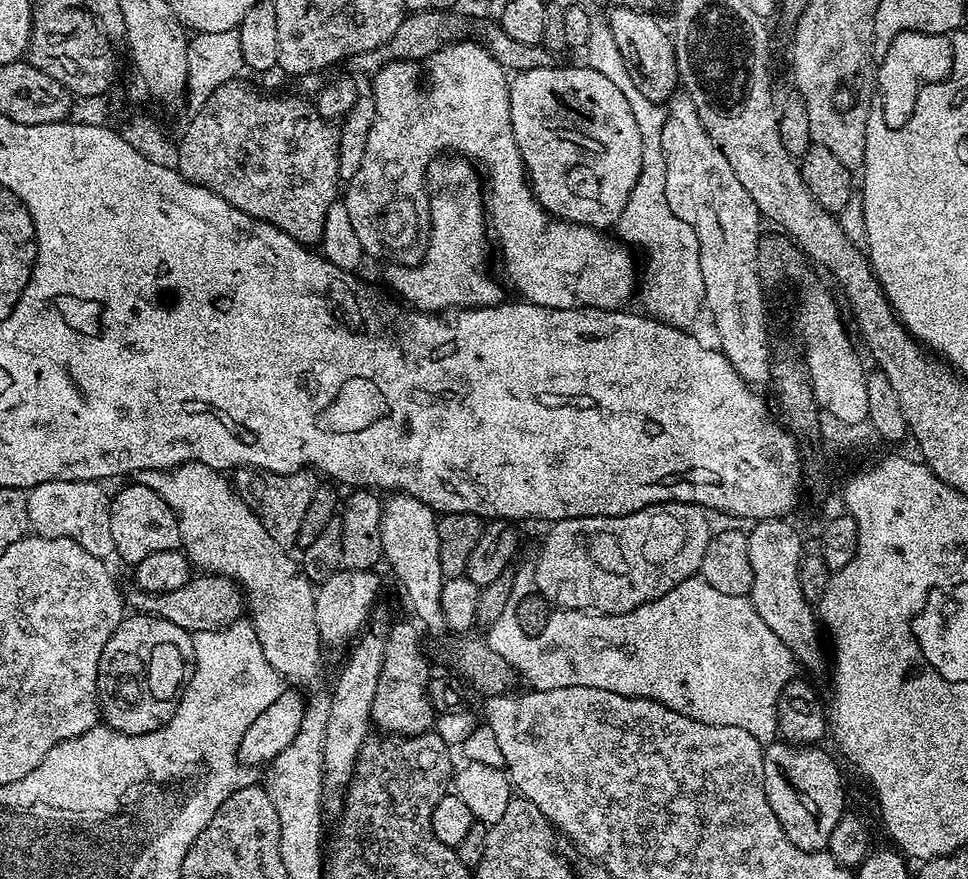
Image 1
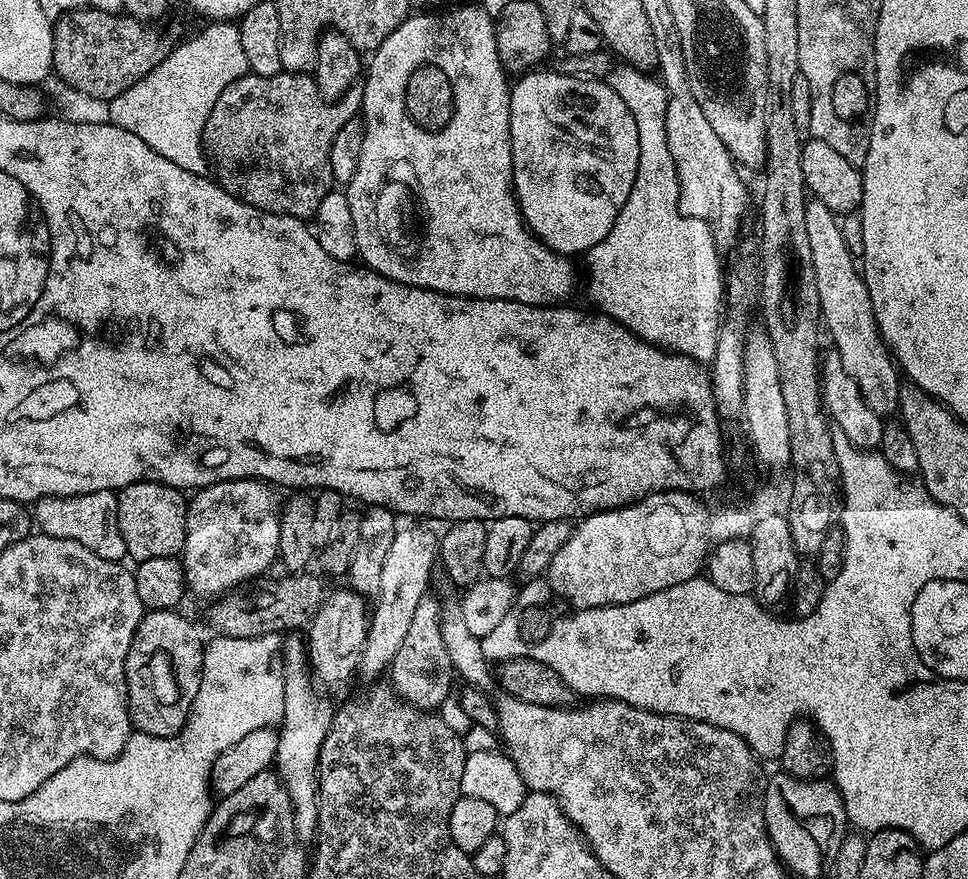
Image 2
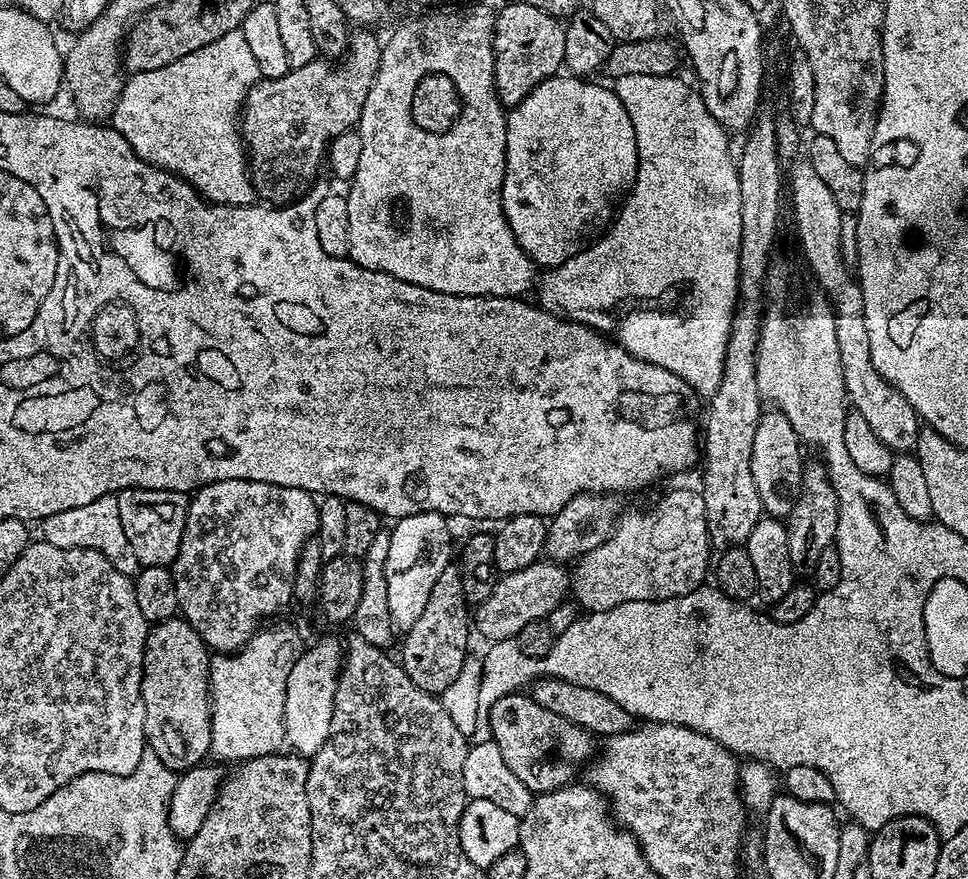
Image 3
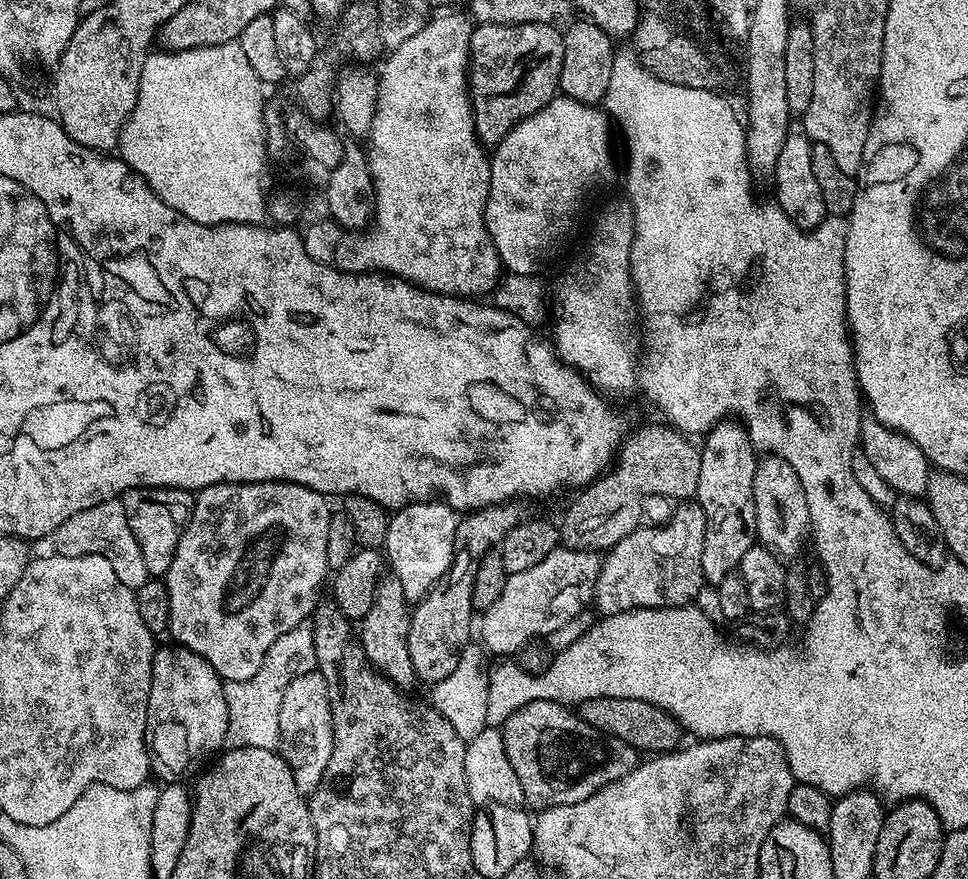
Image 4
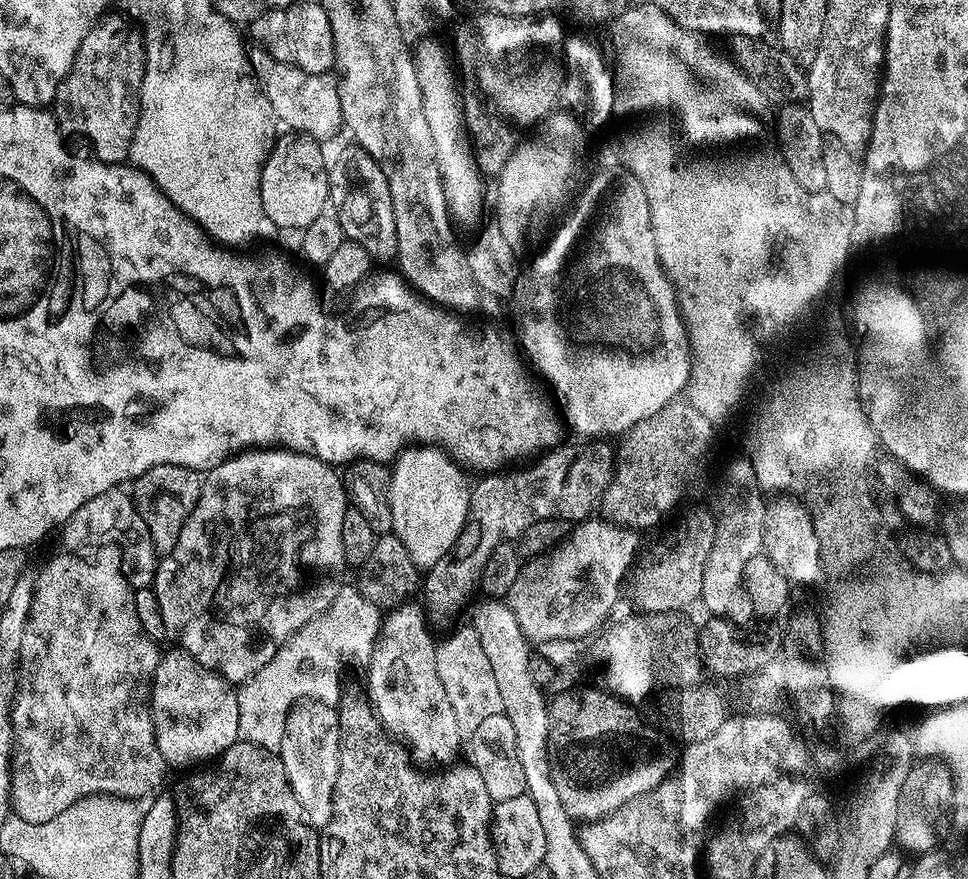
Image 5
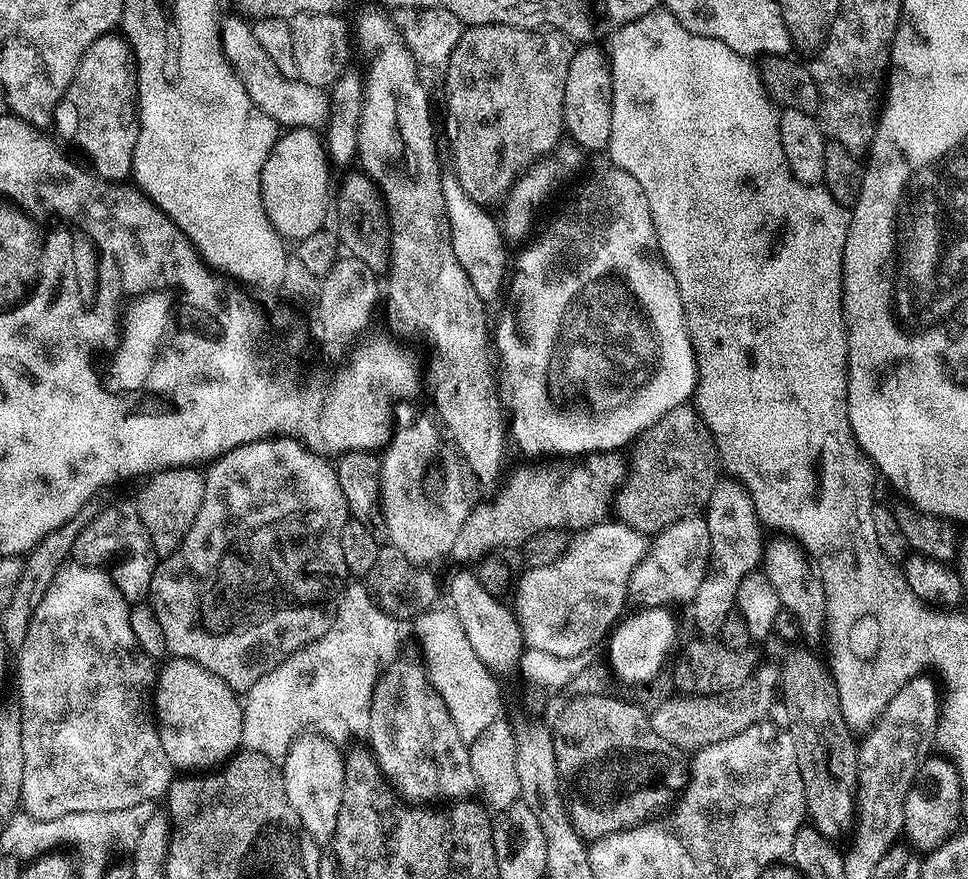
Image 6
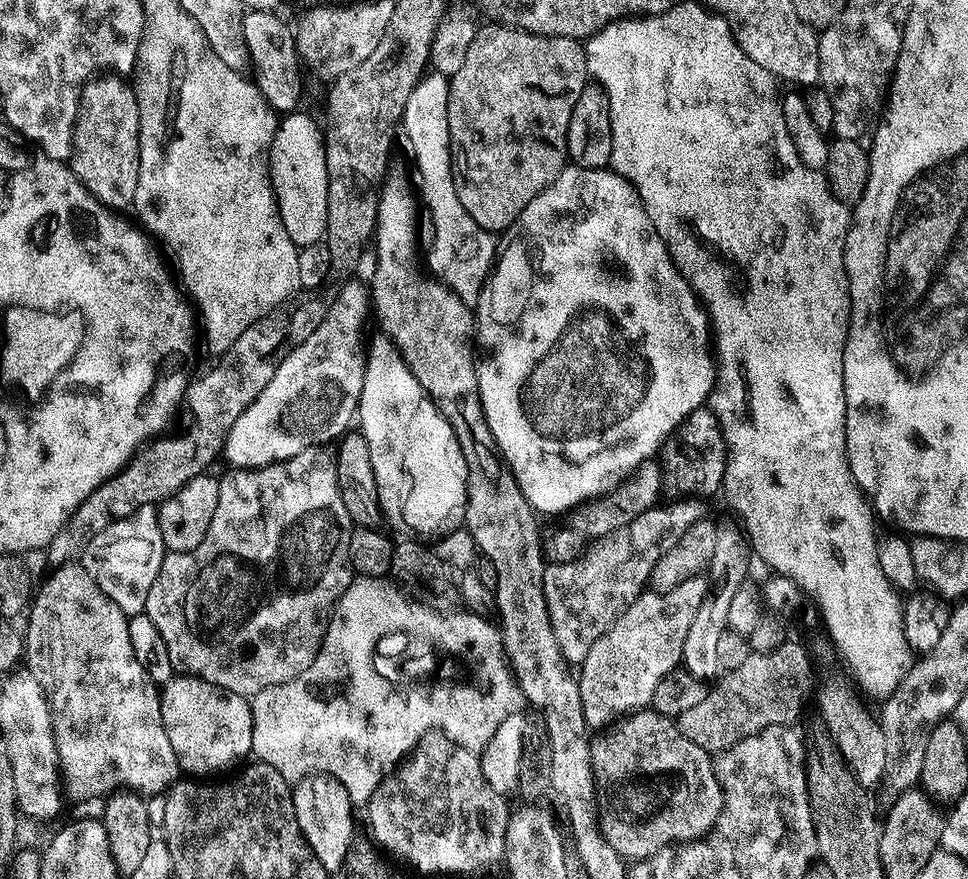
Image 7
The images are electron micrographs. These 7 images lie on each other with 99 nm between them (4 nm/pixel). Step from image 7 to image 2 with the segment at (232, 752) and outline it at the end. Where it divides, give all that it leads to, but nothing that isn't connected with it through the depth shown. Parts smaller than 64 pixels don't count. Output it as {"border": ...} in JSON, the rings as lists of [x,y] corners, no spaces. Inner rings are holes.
{"border":[[[154,608],[145,611],[140,619],[130,654],[126,654],[124,681],[128,687],[128,713],[132,719],[133,729],[145,732],[147,736],[175,736],[181,732],[188,721],[188,711],[192,708],[194,698],[200,685],[200,671],[204,665],[205,641],[200,640],[196,628],[184,616],[179,616],[172,608]],[[172,656],[184,656],[184,692],[176,681],[176,672],[172,669]]]}

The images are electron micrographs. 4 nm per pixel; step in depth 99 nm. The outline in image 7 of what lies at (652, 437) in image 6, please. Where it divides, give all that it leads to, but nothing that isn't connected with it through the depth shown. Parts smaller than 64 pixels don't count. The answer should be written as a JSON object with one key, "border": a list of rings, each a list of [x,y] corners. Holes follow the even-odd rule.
{"border":[[[705,406],[694,410],[679,424],[675,433],[664,441],[658,461],[663,472],[663,483],[676,488],[680,498],[709,498],[721,491],[724,471],[728,465],[728,447],[724,444],[724,435],[720,423],[712,409]]]}

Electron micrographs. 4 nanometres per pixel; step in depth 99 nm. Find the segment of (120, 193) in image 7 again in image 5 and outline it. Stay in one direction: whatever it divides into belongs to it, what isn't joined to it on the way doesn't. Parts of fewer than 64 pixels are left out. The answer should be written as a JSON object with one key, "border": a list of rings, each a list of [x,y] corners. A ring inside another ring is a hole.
{"border":[[[104,18],[93,24],[92,29],[86,34],[86,38],[82,38],[82,46],[78,46],[78,54],[74,54],[74,62],[66,76],[62,78],[54,101],[54,115],[56,123],[60,125],[61,133],[67,134],[69,137],[71,137],[70,135],[85,136],[88,139],[89,146],[92,147],[91,155],[95,159],[101,160],[104,164],[122,164],[129,159],[132,150],[132,139],[136,133],[136,123],[140,120],[140,87],[144,81],[144,65],[146,63],[144,58],[144,38],[137,29],[135,32],[131,28],[133,25],[127,19],[124,20],[107,20],[107,18]]]}

